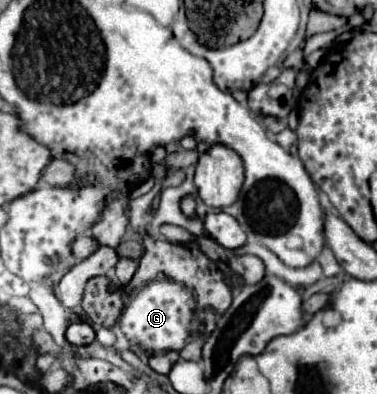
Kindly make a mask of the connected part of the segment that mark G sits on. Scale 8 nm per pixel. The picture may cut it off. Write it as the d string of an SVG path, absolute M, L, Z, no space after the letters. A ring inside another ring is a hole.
M157 279L125 297L125 309L119 317L119 327L129 341L137 341L139 353L181 351L189 339L189 325L195 321L195 299L189 289L169 279ZM141 345L145 349L141 349Z

